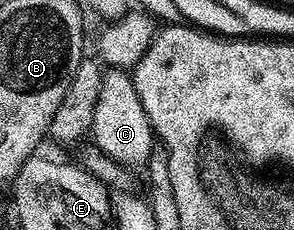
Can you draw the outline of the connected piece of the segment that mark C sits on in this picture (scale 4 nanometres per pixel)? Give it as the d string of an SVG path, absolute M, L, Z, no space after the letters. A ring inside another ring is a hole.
M107 68L104 69L101 80L101 93L97 95L97 109L93 111L93 124L91 125L90 137L95 138L94 145L101 151L108 154L120 165L134 166L133 164L146 163L152 157L151 138L153 142L153 131L151 122L147 119L145 108L141 104L141 96L137 96L135 79L126 69Z

